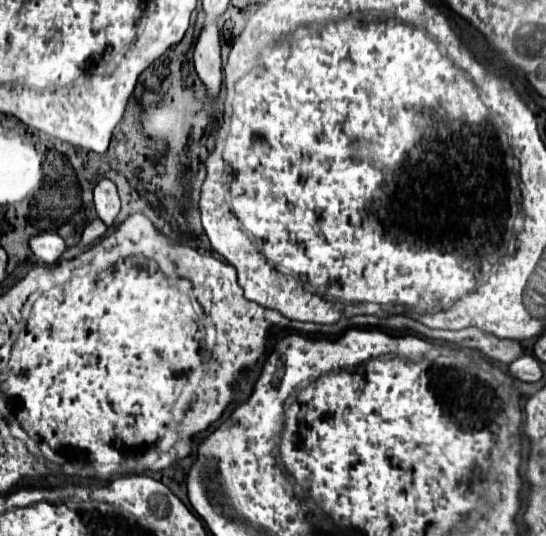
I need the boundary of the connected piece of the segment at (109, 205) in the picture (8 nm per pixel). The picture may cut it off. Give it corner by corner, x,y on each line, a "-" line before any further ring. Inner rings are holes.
101,179
95,185
93,193
95,193
97,215
105,221
105,225
111,225
119,213
119,195
117,195
115,183
109,179

